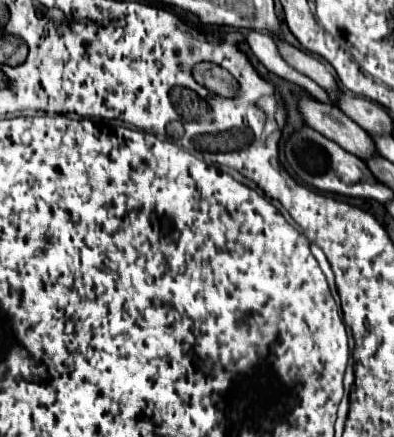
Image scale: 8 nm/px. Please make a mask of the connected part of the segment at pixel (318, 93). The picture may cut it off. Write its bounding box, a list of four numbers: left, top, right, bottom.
[247,31,331,103]

